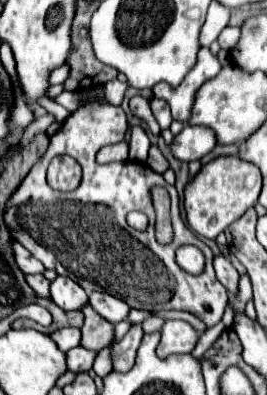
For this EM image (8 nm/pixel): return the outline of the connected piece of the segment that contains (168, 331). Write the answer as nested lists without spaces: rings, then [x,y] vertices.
[[[167,321],[161,327],[161,341],[157,347],[159,359],[167,359],[169,355],[185,355],[191,353],[199,333],[187,321]]]

